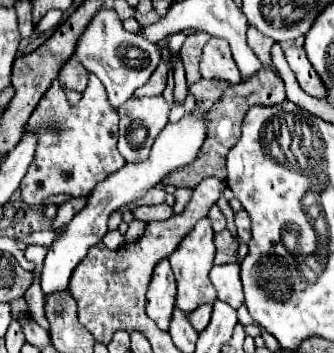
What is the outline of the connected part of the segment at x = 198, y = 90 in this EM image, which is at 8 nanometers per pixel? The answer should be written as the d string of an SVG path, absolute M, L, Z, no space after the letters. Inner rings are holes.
M202 79L202 81L188 87L188 95L192 95L196 99L196 105L200 105L200 109L208 111L210 105L214 103L214 99L220 97L222 89L226 89L226 87L228 87L228 83L224 83L224 81Z

